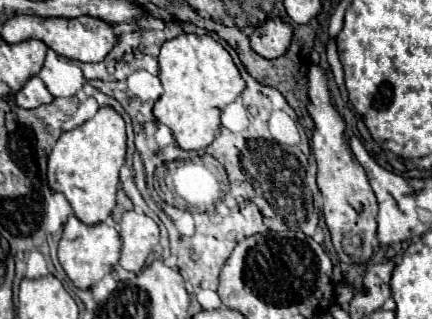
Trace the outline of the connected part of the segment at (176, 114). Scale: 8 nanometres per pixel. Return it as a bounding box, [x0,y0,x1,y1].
[154,34,246,150]

